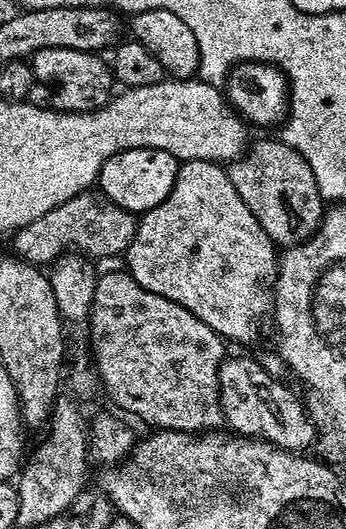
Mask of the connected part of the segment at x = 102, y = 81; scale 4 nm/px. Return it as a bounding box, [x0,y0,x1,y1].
[30,49,114,113]

